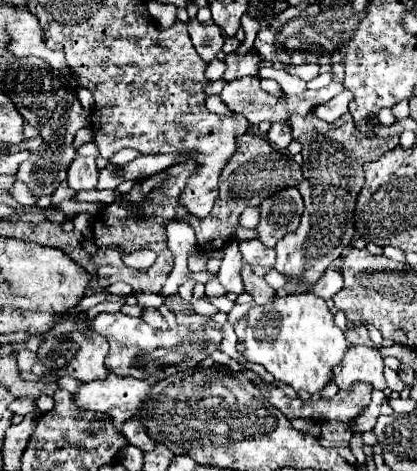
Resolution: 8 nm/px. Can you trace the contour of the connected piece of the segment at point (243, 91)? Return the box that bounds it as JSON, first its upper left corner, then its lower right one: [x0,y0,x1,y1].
[221,77,343,125]

